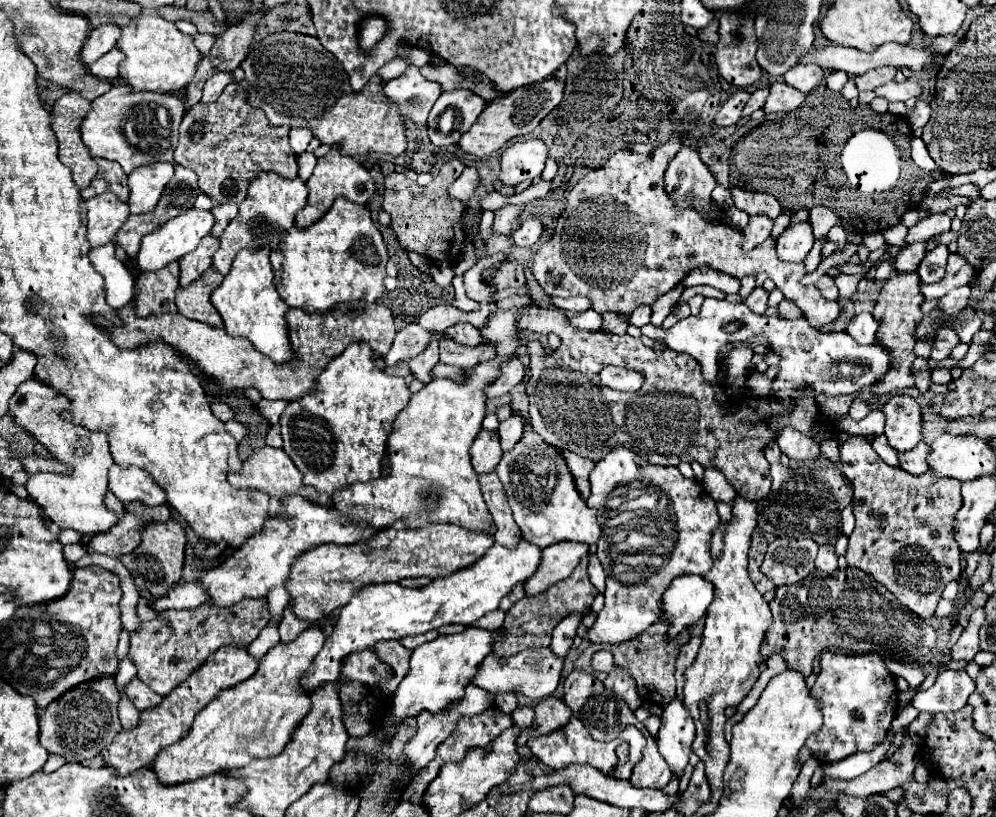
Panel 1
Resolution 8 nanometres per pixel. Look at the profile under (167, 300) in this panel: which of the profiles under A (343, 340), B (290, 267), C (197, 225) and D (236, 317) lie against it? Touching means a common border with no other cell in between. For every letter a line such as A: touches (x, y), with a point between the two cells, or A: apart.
A: touches (149, 315)
B: apart
C: touches (159, 268)
D: apart

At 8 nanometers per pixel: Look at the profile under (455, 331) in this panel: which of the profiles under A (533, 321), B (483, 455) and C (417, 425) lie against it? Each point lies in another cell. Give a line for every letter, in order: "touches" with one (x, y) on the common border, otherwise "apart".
A: apart
B: apart
C: touches (480, 335)

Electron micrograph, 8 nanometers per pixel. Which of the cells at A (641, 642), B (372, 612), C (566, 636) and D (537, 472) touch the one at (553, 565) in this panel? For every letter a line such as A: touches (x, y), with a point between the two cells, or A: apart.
A: apart
B: touches (538, 566)
C: apart
D: touches (568, 540)

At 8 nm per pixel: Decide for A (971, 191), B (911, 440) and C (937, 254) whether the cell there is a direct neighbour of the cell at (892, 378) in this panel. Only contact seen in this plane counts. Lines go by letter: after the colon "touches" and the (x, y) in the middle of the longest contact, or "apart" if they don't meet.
A: apart
B: touches (894, 392)
C: touches (919, 276)

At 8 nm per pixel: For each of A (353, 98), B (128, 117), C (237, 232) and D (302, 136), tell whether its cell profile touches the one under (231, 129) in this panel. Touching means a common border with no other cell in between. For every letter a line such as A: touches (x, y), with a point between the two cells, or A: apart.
A: touches (265, 114)
B: touches (178, 135)
C: touches (262, 173)
D: touches (289, 142)

